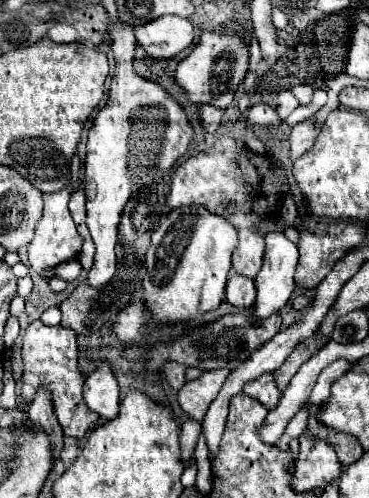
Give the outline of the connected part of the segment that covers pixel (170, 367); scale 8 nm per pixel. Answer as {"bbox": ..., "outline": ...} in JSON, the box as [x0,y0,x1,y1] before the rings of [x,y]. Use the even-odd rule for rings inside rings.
{"bbox":[163,362,185,390],"outline":[[[167,362],[165,366],[163,366],[163,374],[165,374],[165,378],[167,378],[167,382],[175,388],[175,390],[179,390],[183,384],[185,384],[185,366],[181,366],[181,364],[177,364],[177,362]]]}

